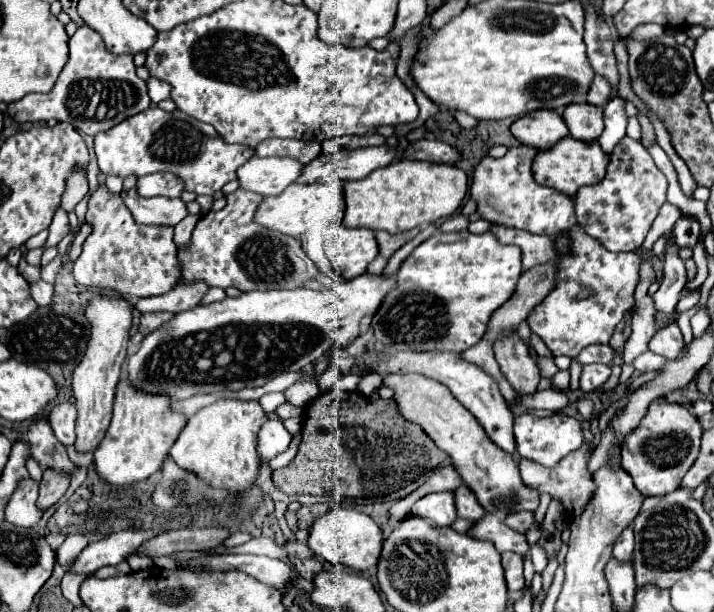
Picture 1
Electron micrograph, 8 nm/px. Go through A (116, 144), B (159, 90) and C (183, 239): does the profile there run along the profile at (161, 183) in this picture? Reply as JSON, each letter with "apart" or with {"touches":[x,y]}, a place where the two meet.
{"A":{"touches":[167,172]},"B":"apart","C":"apart"}

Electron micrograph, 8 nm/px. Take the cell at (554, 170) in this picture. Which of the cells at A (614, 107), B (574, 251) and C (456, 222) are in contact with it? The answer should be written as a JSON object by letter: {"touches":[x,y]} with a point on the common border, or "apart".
{"A":{"touches":[601,148]},"B":"apart","C":"apart"}

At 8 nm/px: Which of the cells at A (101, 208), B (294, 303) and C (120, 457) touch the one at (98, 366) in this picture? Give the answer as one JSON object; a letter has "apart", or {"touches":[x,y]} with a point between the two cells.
{"A":{"touches":[122,296]},"B":{"touches":[124,364]},"C":{"touches":[111,415]}}

